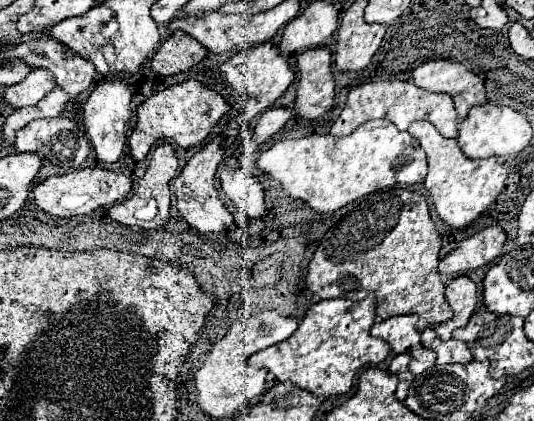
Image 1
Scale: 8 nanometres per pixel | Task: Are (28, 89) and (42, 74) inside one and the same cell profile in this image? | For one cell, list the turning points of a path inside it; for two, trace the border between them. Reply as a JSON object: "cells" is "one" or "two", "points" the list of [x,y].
{"cells":"one","points":[[34,82]]}

